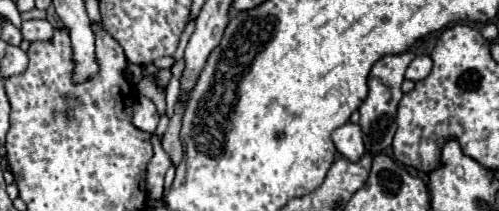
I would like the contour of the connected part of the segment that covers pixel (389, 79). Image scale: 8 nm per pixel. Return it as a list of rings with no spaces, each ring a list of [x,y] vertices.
[[[401,52],[401,54],[391,54],[391,56],[383,56],[381,60],[377,60],[369,72],[367,78],[367,86],[369,86],[369,96],[365,98],[365,102],[359,106],[359,126],[363,130],[363,142],[367,152],[371,154],[381,154],[391,146],[393,134],[395,134],[395,118],[397,118],[397,104],[403,96],[401,92],[401,82],[405,78],[405,70],[411,64],[411,60],[415,58],[413,52]]]

